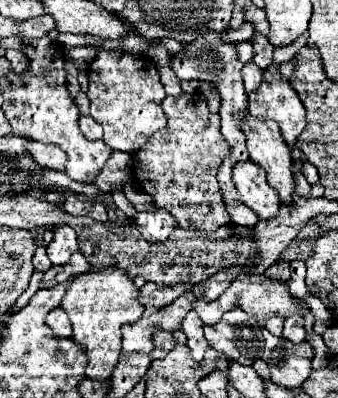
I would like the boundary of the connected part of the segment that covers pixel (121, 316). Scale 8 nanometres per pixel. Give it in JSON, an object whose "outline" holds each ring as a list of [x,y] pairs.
{"outline":[[[121,268],[93,270],[77,276],[61,302],[61,308],[69,314],[73,324],[73,340],[87,352],[87,376],[93,380],[107,380],[119,362],[121,354],[121,326],[125,322],[137,322],[143,314],[139,302],[139,288]]]}

